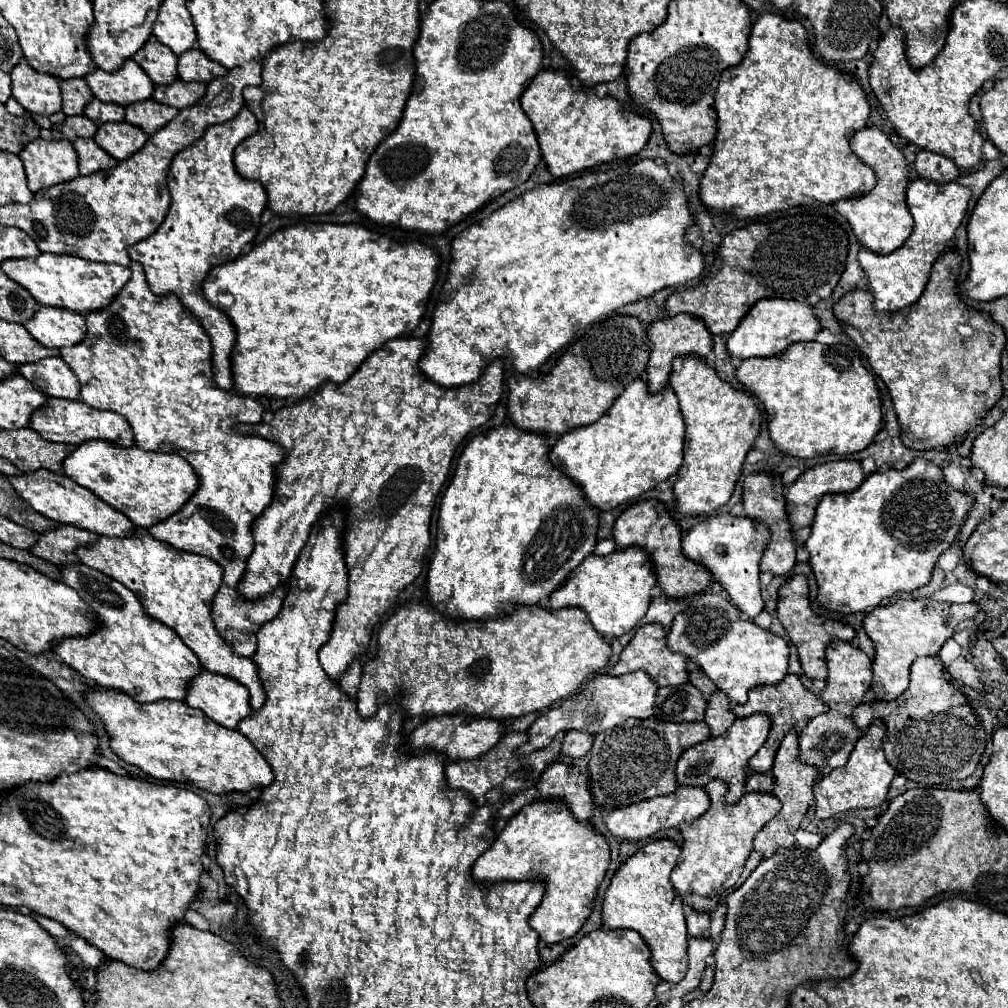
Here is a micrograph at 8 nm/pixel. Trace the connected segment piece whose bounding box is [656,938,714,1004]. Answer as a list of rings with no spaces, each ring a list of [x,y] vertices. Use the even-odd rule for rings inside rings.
[[[690,938],[688,942],[688,972],[684,976],[682,982],[674,984],[668,992],[664,988],[664,982],[656,988],[656,1000],[660,1004],[666,1004],[670,998],[684,998],[686,994],[690,994],[692,990],[696,990],[696,986],[700,984],[704,966],[706,966],[706,958],[714,952],[714,946],[710,940],[700,940],[700,938]]]

